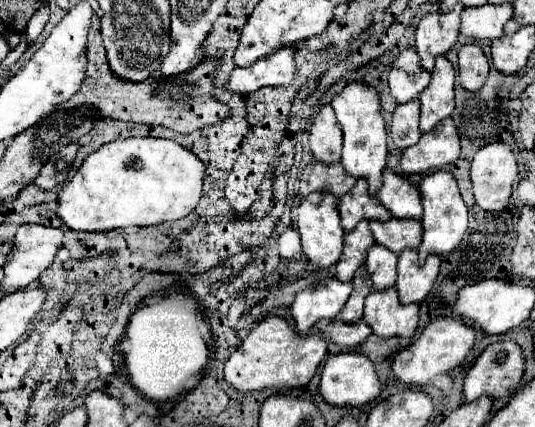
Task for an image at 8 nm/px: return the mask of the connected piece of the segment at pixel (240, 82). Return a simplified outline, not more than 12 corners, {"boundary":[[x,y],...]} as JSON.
{"boundary":[[295,47],[235,67],[227,89],[249,95],[295,77]]}

